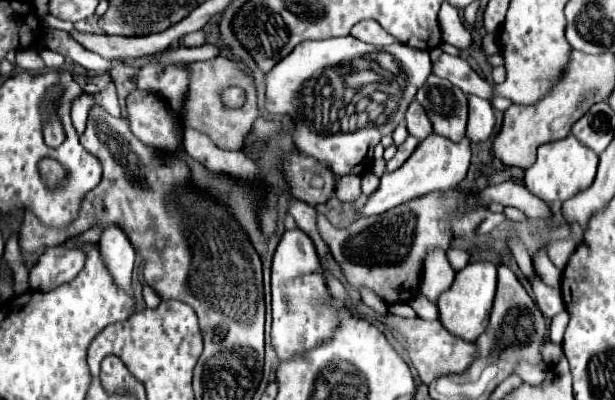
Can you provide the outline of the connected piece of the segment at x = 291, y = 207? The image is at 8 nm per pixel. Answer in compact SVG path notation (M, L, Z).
M292 199L292 201L288 203L288 213L294 217L296 225L298 225L298 227L300 227L300 229L314 241L318 255L320 255L320 257L326 257L330 251L328 251L326 243L322 243L322 239L320 239L320 235L318 235L316 219L314 219L314 209L312 209L310 205L302 203L302 201Z

